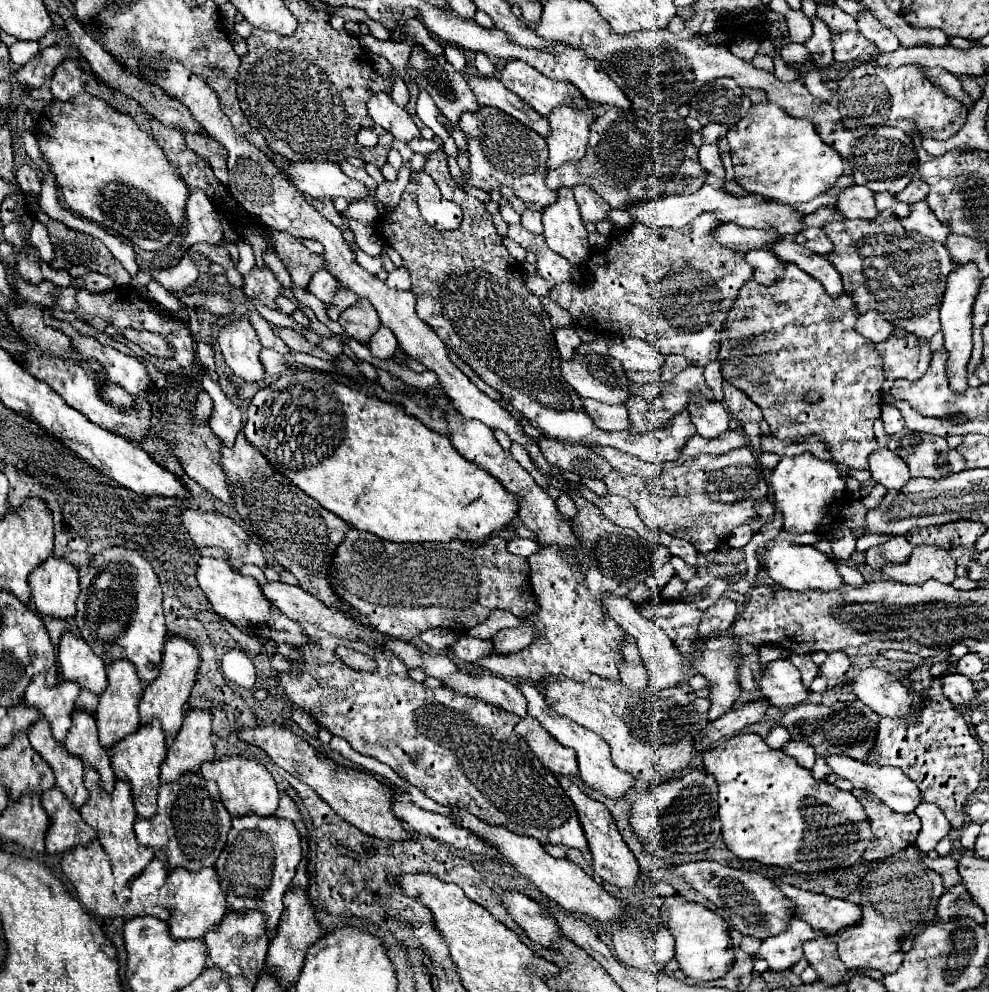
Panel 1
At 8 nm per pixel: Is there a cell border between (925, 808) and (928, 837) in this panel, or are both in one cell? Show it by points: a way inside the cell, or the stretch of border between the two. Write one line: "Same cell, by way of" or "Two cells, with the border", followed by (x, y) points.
Same cell, by way of (928, 823)

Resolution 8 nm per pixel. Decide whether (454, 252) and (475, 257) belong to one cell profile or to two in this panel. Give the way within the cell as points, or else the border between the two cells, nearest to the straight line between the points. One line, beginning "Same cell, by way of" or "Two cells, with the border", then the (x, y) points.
Same cell, by way of (473, 255)

